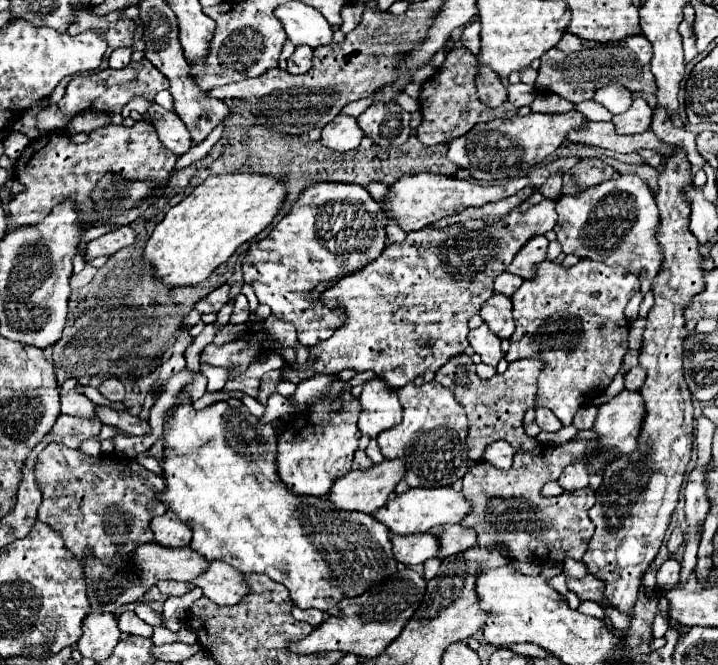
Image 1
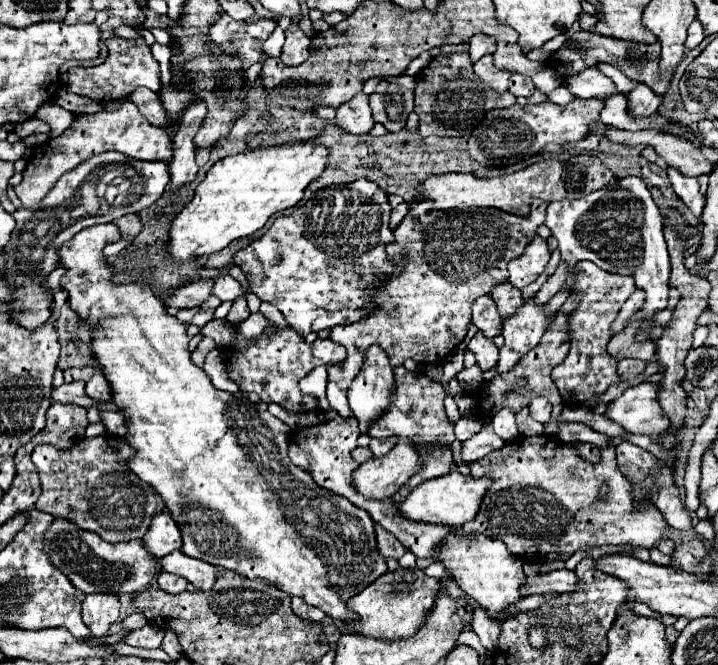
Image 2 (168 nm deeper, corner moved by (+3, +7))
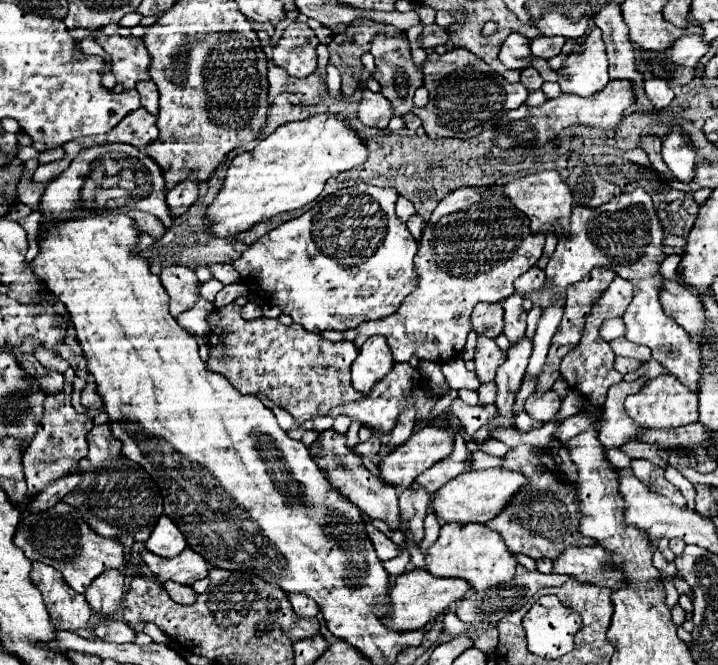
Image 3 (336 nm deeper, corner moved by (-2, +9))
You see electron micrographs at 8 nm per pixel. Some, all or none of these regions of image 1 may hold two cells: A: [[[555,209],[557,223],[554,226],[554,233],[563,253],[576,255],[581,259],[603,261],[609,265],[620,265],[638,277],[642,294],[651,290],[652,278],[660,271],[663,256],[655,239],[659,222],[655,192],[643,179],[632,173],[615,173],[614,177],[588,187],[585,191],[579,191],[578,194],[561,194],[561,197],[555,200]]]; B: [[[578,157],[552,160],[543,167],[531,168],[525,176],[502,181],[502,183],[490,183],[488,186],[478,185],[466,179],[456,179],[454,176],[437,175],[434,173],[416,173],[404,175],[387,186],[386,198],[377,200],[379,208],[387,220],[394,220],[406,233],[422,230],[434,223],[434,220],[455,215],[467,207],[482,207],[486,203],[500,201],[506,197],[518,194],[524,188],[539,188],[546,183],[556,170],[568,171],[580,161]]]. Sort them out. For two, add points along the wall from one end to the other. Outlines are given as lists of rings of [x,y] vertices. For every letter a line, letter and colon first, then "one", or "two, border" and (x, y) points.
A: one
B: one

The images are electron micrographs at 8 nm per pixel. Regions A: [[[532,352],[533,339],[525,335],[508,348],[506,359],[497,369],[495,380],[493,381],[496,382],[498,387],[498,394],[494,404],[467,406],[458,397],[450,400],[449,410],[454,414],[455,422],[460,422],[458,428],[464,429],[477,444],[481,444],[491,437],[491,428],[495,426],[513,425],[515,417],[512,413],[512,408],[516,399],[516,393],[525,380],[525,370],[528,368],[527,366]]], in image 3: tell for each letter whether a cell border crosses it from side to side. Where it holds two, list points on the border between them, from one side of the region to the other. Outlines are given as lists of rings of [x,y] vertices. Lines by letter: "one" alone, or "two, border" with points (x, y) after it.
A: two, border (494, 403), (499, 416), (487, 425), (480, 427), (471, 437)

